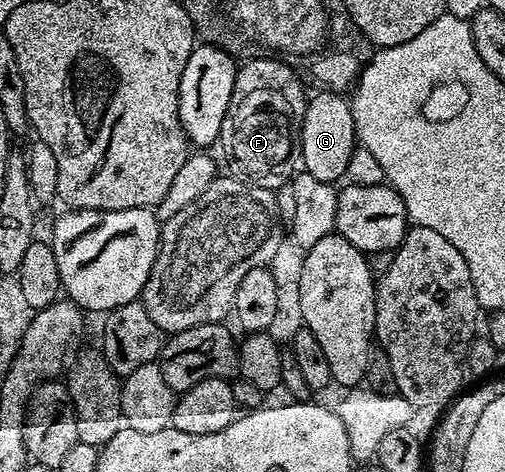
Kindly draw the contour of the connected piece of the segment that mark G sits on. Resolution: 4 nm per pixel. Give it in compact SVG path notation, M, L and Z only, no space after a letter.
M340 91L318 92L318 96L308 97L305 106L299 160L304 171L319 178L319 182L333 184L337 179L340 181L344 177L347 162L351 159L353 149L358 143L357 131L353 125L353 105Z

